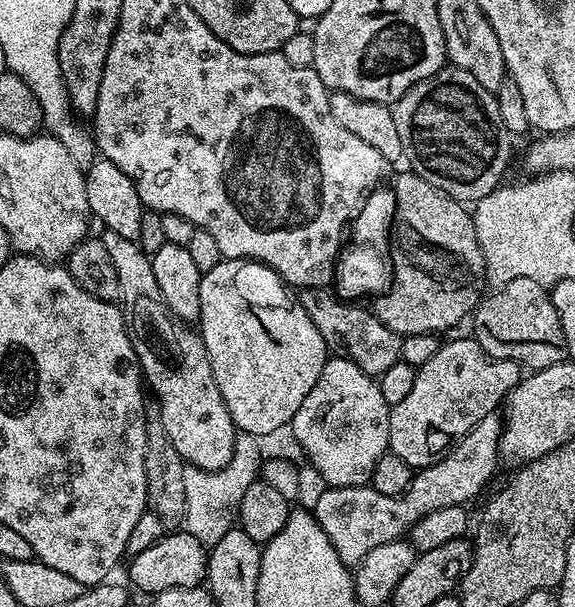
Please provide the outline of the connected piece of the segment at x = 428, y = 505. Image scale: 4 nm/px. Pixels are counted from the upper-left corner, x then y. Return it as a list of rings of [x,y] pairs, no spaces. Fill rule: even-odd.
[[[488,415],[483,417],[465,435],[456,440],[455,445],[442,455],[439,461],[435,461],[430,467],[422,467],[416,472],[411,481],[411,485],[401,495],[387,497],[379,493],[371,485],[364,487],[329,487],[317,499],[317,504],[311,507],[313,516],[319,521],[323,533],[335,545],[335,553],[347,565],[356,565],[371,553],[371,549],[379,545],[387,545],[387,541],[395,541],[402,538],[414,525],[427,513],[435,513],[435,509],[447,509],[448,507],[460,507],[468,504],[468,499],[473,499],[489,482],[493,479],[493,474],[497,471],[499,456],[501,453],[501,428],[503,426],[500,418]]]

